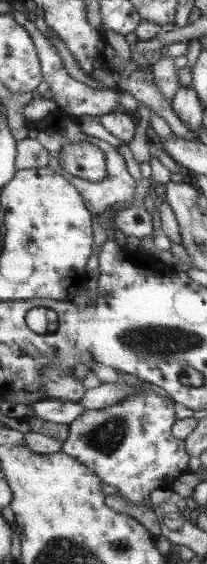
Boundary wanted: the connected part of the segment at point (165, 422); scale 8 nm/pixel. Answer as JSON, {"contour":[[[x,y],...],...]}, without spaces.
{"contour":[[[152,390],[135,392],[129,398],[119,400],[115,405],[91,410],[79,416],[70,425],[70,436],[63,444],[63,451],[90,467],[102,478],[102,482],[114,486],[117,493],[125,497],[132,505],[144,505],[143,502],[149,498],[151,491],[171,488],[177,479],[189,473],[191,454],[187,452],[186,440],[179,439],[173,433],[176,421],[175,402],[170,402],[169,399]]]}

